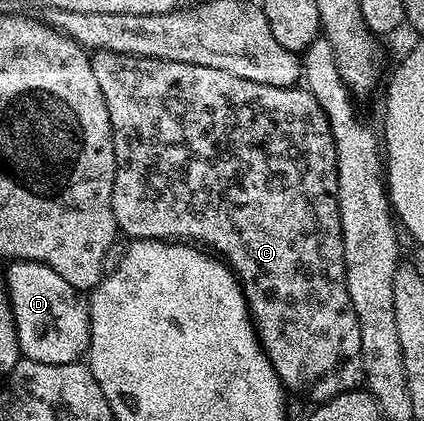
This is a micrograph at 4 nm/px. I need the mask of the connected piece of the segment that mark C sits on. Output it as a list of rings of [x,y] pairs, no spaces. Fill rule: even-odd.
[[[98,50],[91,55],[94,77],[98,79],[98,88],[102,88],[102,96],[106,100],[106,108],[110,112],[110,124],[112,125],[112,143],[114,144],[114,156],[116,157],[116,175],[114,176],[114,192],[112,193],[112,207],[114,208],[114,220],[117,231],[121,235],[129,234],[129,239],[138,238],[163,238],[165,240],[187,240],[192,244],[203,244],[209,251],[222,256],[223,261],[232,267],[232,273],[240,279],[240,285],[244,287],[244,299],[248,302],[248,313],[254,319],[254,325],[260,336],[260,345],[264,347],[268,359],[272,362],[274,372],[279,376],[280,382],[284,385],[285,391],[297,394],[300,398],[309,398],[312,404],[328,402],[334,396],[338,396],[347,390],[355,390],[361,385],[364,378],[364,365],[360,349],[362,348],[362,336],[358,328],[358,316],[354,312],[354,304],[350,304],[350,292],[346,284],[346,264],[344,263],[344,245],[342,244],[342,224],[340,213],[336,203],[338,192],[338,172],[336,171],[336,149],[330,132],[330,124],[314,96],[307,88],[299,85],[288,86],[287,88],[274,88],[266,84],[258,84],[254,80],[242,80],[242,76],[230,76],[230,72],[222,72],[218,68],[202,68],[198,64],[182,64],[170,60],[158,60],[157,58],[143,58],[133,54],[119,54],[109,50]]]

